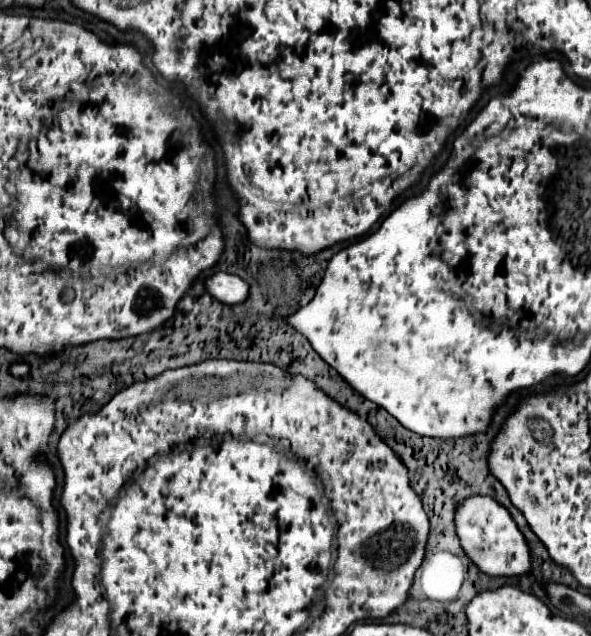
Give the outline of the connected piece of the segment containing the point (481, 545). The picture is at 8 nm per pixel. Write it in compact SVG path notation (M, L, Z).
M474 495L458 503L454 511L454 527L466 557L482 573L492 577L522 577L532 573L530 547L526 537L520 533L518 525L510 517L506 507L496 503L492 497Z

